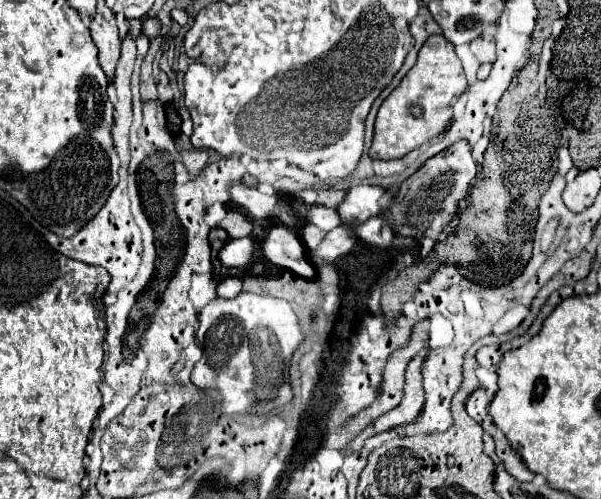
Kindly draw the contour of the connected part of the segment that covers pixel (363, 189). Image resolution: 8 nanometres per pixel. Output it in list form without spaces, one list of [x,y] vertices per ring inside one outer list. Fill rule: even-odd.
[[[359,184],[353,186],[347,192],[347,198],[337,208],[343,224],[355,226],[361,224],[373,216],[379,216],[383,212],[379,200],[385,194],[383,186],[371,186],[371,184]]]

